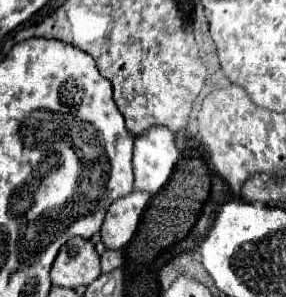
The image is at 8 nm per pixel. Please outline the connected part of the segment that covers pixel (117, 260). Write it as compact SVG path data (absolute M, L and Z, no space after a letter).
M105 250L105 252L101 254L101 272L103 272L103 274L119 268L121 264L123 264L123 252Z

